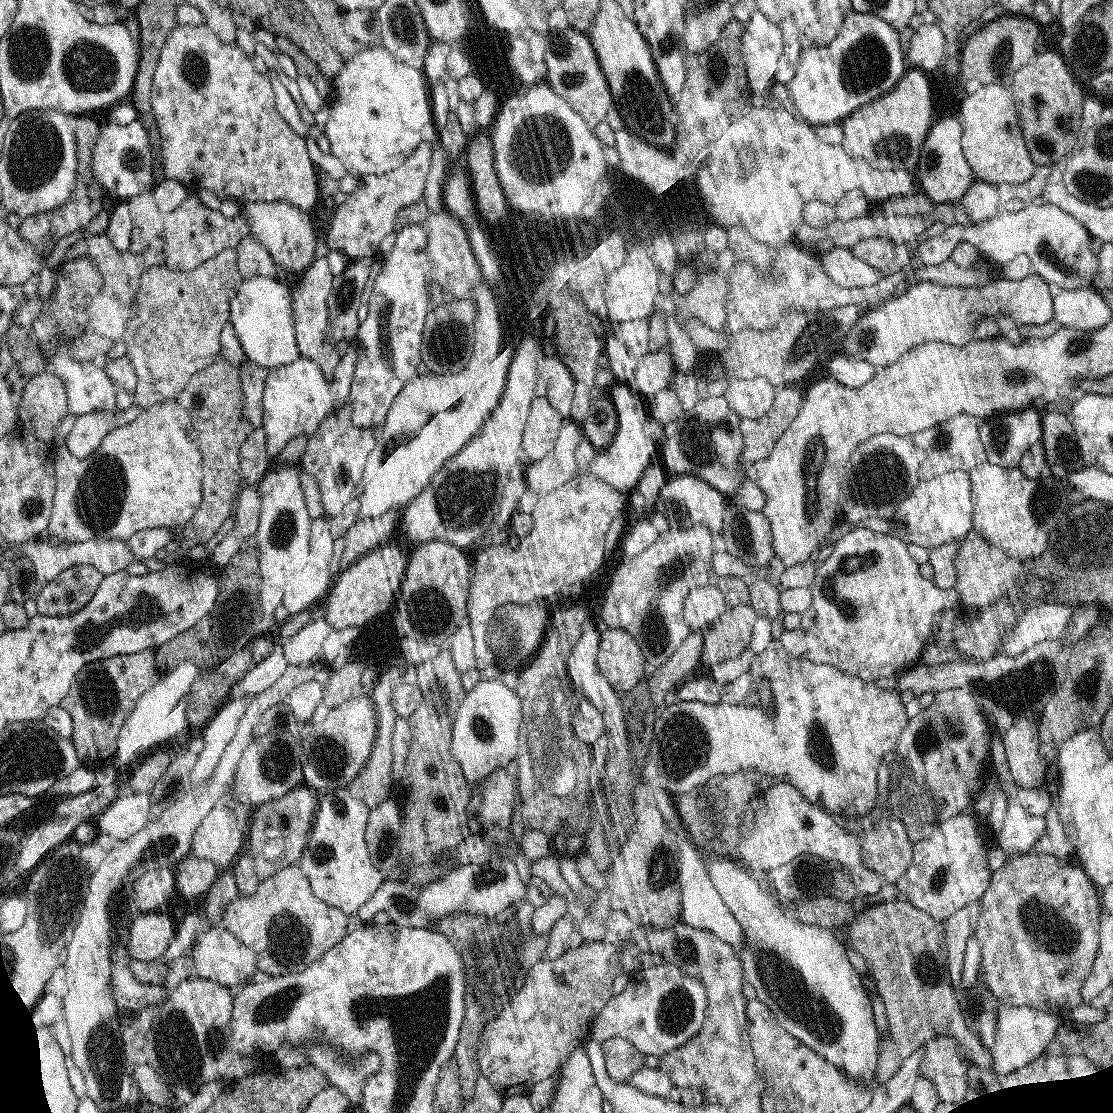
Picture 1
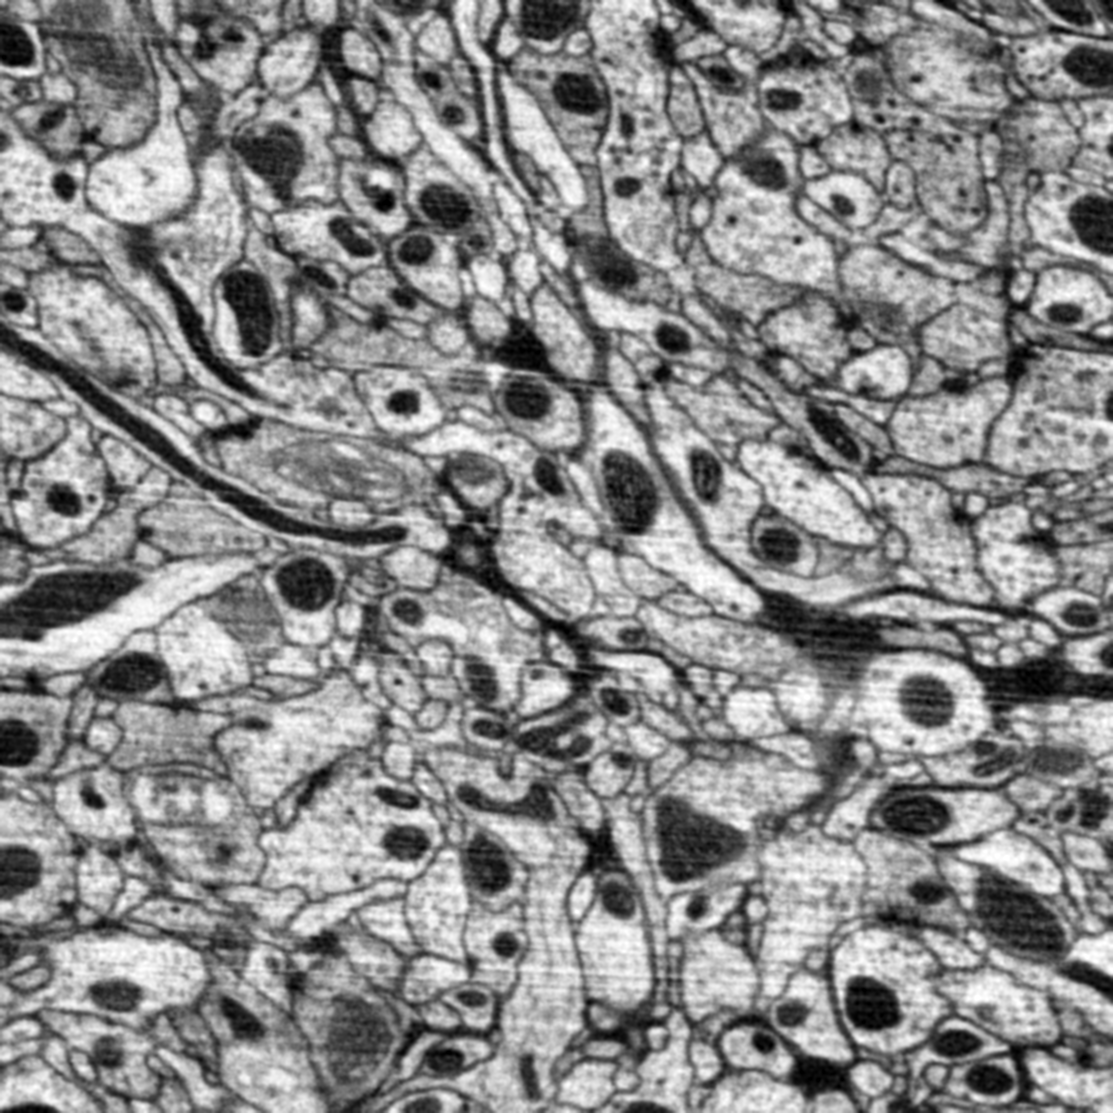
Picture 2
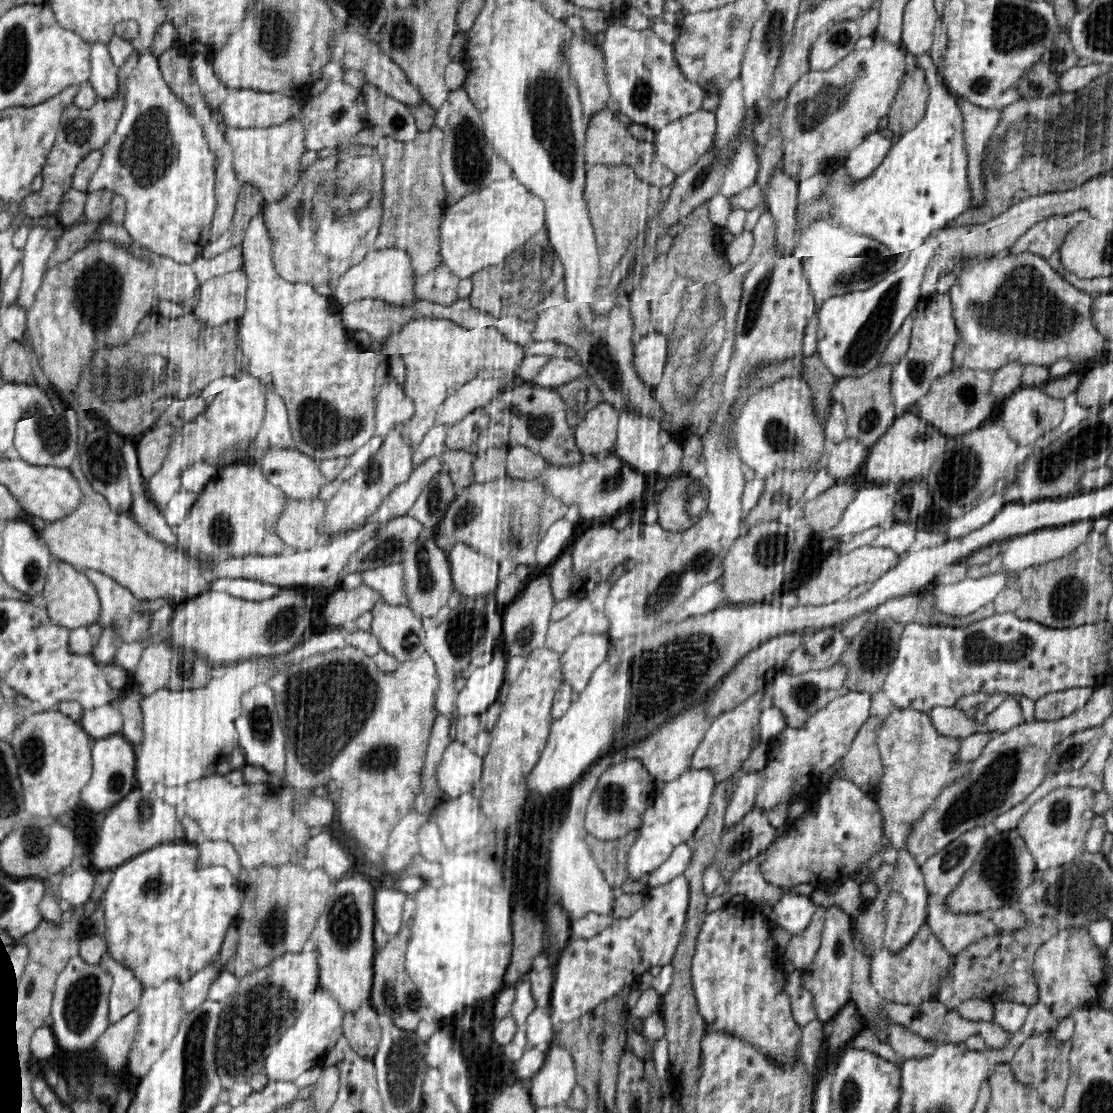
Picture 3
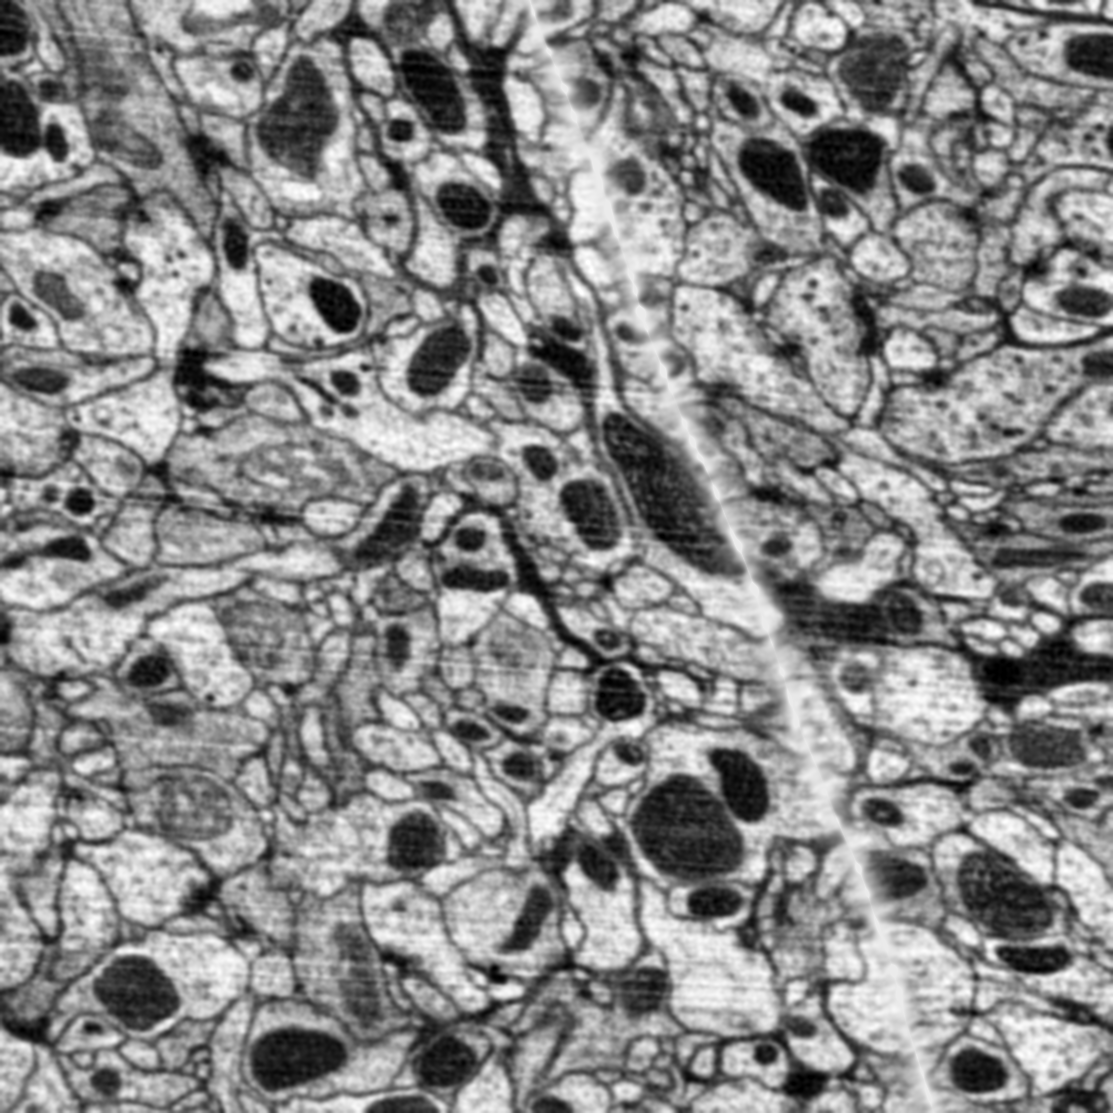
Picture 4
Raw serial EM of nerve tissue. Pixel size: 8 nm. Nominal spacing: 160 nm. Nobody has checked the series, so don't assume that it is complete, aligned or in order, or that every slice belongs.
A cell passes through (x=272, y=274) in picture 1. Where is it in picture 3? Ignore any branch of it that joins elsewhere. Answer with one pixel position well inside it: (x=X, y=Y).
(x=800, y=949)

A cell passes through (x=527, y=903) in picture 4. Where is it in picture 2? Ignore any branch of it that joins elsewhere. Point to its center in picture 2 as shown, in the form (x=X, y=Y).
(x=495, y=943)

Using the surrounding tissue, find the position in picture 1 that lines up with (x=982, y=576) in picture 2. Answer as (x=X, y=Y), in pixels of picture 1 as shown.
(x=403, y=142)

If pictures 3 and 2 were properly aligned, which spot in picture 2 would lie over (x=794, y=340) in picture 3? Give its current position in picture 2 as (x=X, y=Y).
(x=321, y=368)

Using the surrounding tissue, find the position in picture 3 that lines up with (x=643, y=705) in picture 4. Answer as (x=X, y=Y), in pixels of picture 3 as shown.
(x=462, y=659)

